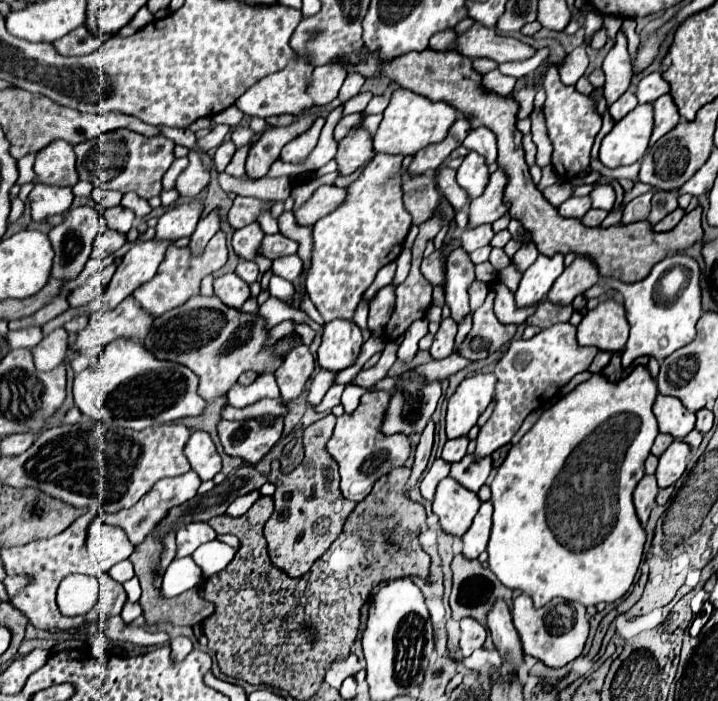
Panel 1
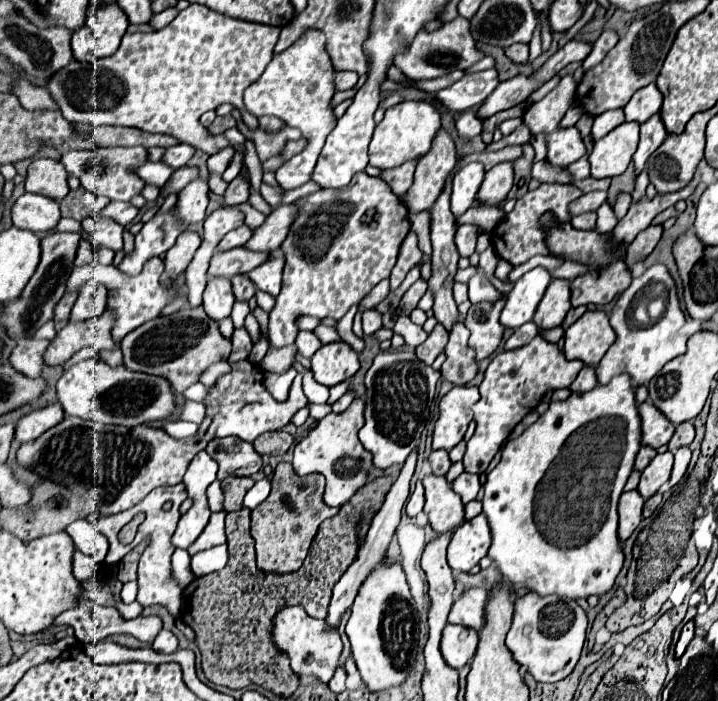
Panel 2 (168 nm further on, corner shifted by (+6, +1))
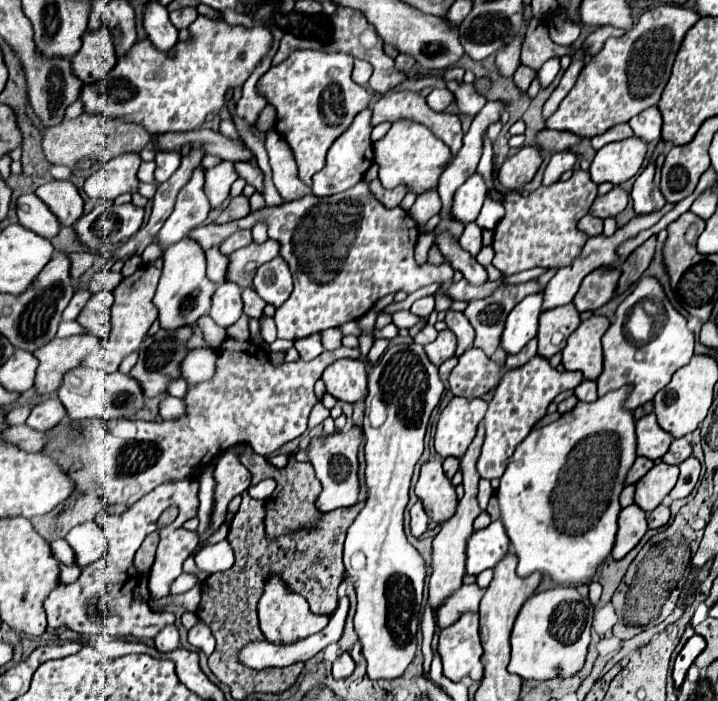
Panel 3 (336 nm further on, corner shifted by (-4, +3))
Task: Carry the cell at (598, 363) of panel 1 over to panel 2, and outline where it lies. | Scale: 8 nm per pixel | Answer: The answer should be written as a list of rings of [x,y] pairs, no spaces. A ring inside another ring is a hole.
[[[584,366],[580,370],[580,374],[576,376],[576,380],[570,384],[570,390],[572,392],[586,392],[586,390],[592,390],[596,384],[598,384],[598,378],[596,378],[594,366]]]

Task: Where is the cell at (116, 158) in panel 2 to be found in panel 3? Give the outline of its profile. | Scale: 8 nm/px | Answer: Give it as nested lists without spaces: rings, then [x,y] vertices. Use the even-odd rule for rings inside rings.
[[[122,154],[106,166],[102,166],[96,174],[86,178],[84,182],[84,194],[94,200],[108,200],[112,202],[116,196],[124,192],[136,192],[138,188],[138,166],[140,166],[138,154]]]

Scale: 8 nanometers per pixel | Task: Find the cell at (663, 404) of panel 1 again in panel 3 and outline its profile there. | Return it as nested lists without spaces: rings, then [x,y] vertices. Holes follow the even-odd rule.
[[[648,414],[636,422],[636,444],[638,444],[638,456],[644,456],[656,462],[668,452],[672,438],[664,434],[654,414]]]

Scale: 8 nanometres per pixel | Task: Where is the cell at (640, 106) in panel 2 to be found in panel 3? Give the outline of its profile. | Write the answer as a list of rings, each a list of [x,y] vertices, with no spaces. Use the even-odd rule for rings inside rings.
[[[652,106],[650,110],[644,110],[642,114],[634,116],[628,124],[634,130],[634,136],[638,136],[640,140],[644,140],[644,142],[660,140],[662,116],[658,114],[658,108],[656,106]]]

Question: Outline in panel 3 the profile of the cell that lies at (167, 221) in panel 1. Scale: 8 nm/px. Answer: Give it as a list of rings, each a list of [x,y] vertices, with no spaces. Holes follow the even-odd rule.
[[[220,162],[206,170],[206,196],[210,198],[210,204],[216,208],[222,204],[224,198],[230,194],[230,186],[238,178],[238,172],[234,168],[234,162]]]

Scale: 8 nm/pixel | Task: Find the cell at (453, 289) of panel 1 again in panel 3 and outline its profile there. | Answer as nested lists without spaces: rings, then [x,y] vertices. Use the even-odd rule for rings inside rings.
[[[470,348],[458,360],[450,374],[450,392],[462,398],[480,398],[494,390],[502,378],[502,368],[492,362],[482,350]]]

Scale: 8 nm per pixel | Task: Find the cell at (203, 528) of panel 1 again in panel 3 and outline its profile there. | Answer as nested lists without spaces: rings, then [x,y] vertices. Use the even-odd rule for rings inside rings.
[[[208,466],[202,474],[200,474],[200,510],[198,510],[198,518],[200,518],[200,526],[198,526],[198,534],[202,534],[202,530],[206,530],[206,514],[210,514],[210,498],[214,494],[214,476],[212,476],[212,466]]]

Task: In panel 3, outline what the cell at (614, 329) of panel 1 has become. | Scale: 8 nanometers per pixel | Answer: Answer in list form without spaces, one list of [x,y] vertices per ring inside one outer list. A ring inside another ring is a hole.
[[[592,316],[584,320],[570,334],[562,350],[562,366],[572,372],[582,372],[584,380],[596,380],[602,374],[600,338],[608,326],[610,322],[604,316]]]

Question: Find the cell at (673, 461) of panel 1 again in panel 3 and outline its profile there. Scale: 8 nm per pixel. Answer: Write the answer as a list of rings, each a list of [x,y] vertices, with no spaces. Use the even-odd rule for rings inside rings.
[[[656,462],[654,468],[638,480],[634,492],[634,504],[640,510],[652,512],[662,502],[662,498],[670,494],[676,480],[678,480],[678,466],[666,466],[664,462]]]

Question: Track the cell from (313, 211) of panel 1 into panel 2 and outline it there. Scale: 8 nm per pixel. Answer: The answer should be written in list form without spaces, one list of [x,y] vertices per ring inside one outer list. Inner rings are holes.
[[[282,204],[278,208],[274,208],[274,212],[264,220],[264,224],[260,228],[254,230],[254,236],[248,240],[246,248],[250,250],[262,250],[262,252],[276,252],[280,248],[280,244],[284,242],[284,238],[290,232],[292,222],[298,216],[298,204]]]

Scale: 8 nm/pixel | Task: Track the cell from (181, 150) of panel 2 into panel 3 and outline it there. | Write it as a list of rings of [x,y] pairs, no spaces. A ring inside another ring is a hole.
[[[158,152],[156,154],[156,172],[154,172],[156,186],[166,182],[178,166],[180,166],[180,154],[176,154],[176,152]]]

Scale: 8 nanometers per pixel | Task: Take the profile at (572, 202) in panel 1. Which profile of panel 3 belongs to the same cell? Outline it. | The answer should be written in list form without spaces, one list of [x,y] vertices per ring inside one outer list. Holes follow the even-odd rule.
[[[614,186],[608,194],[604,196],[598,196],[590,208],[590,214],[596,216],[596,218],[612,218],[612,216],[618,216],[628,204],[628,194],[620,188],[620,186]]]

